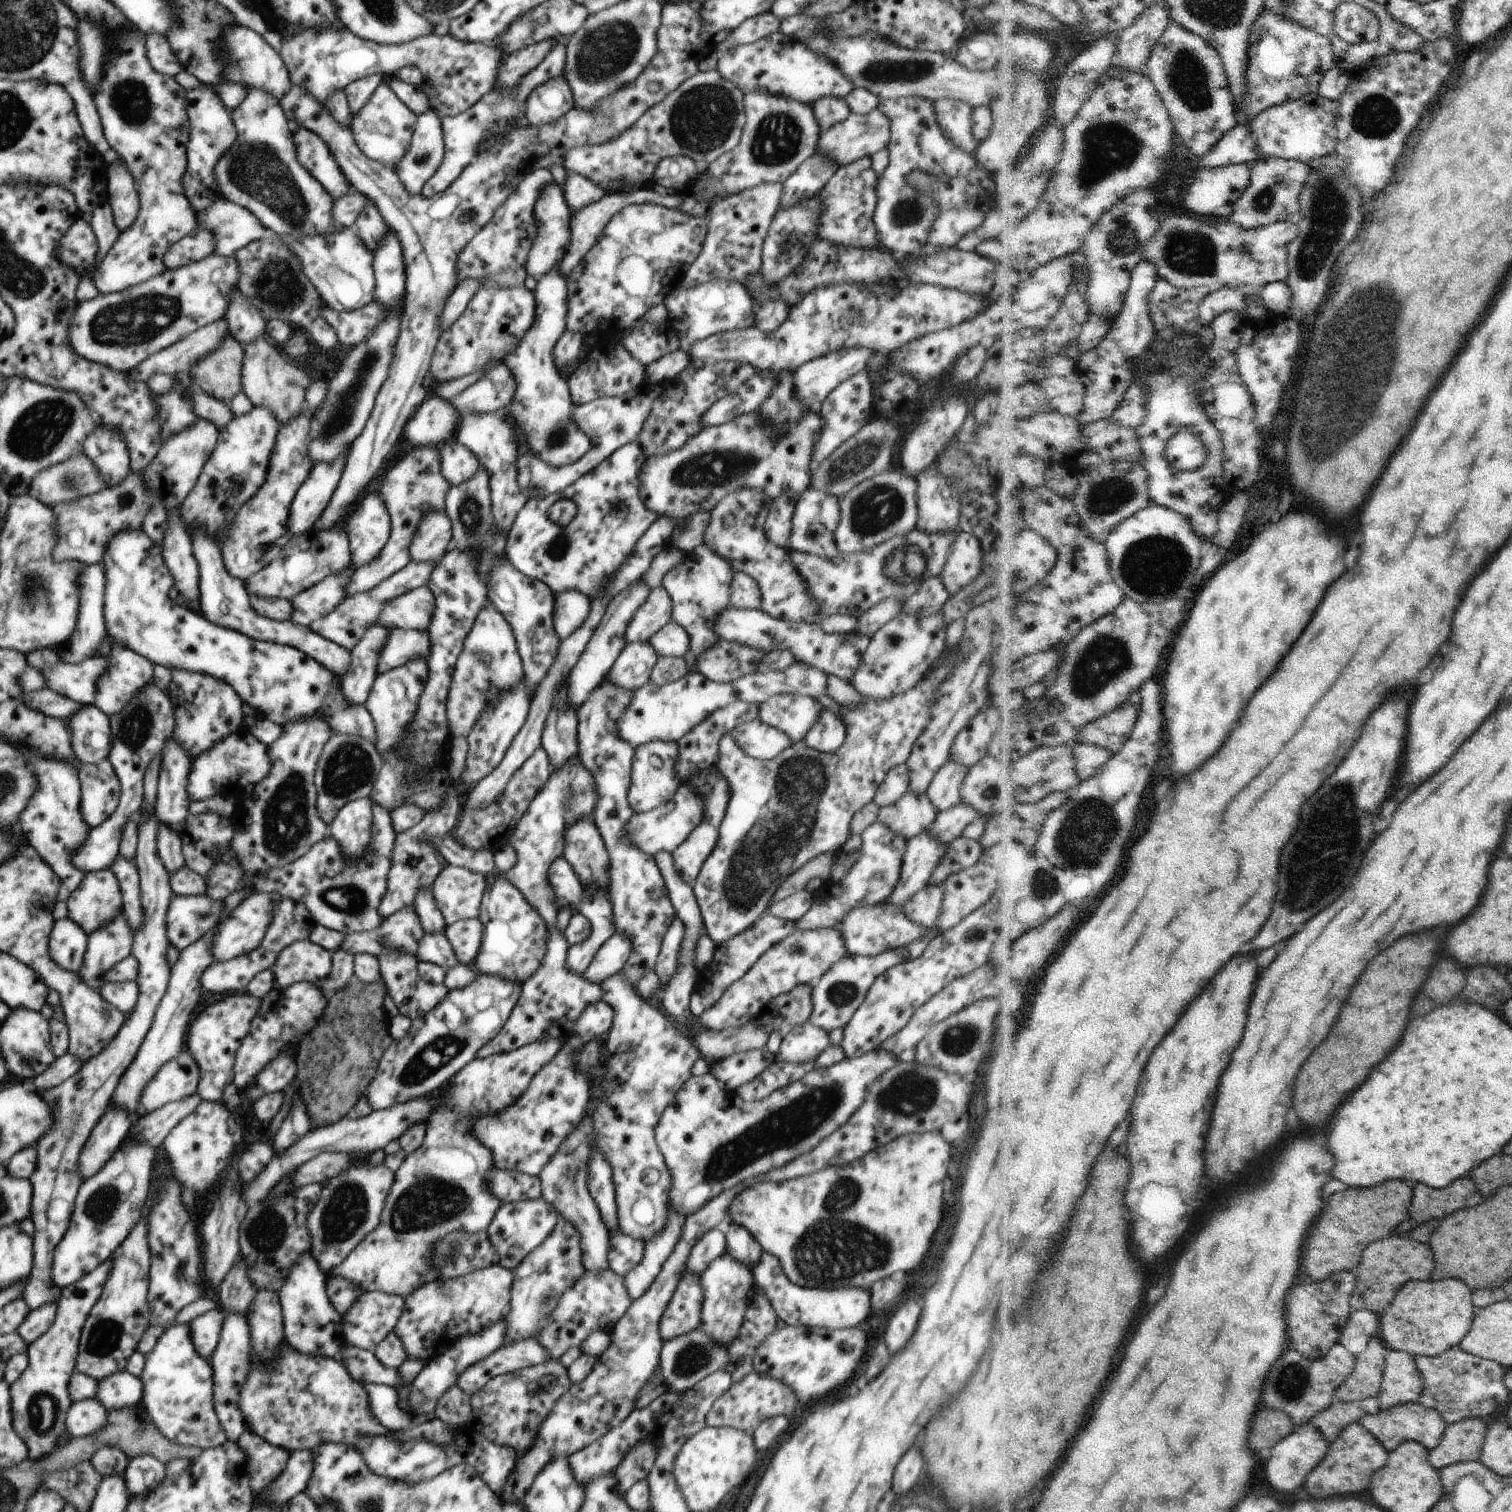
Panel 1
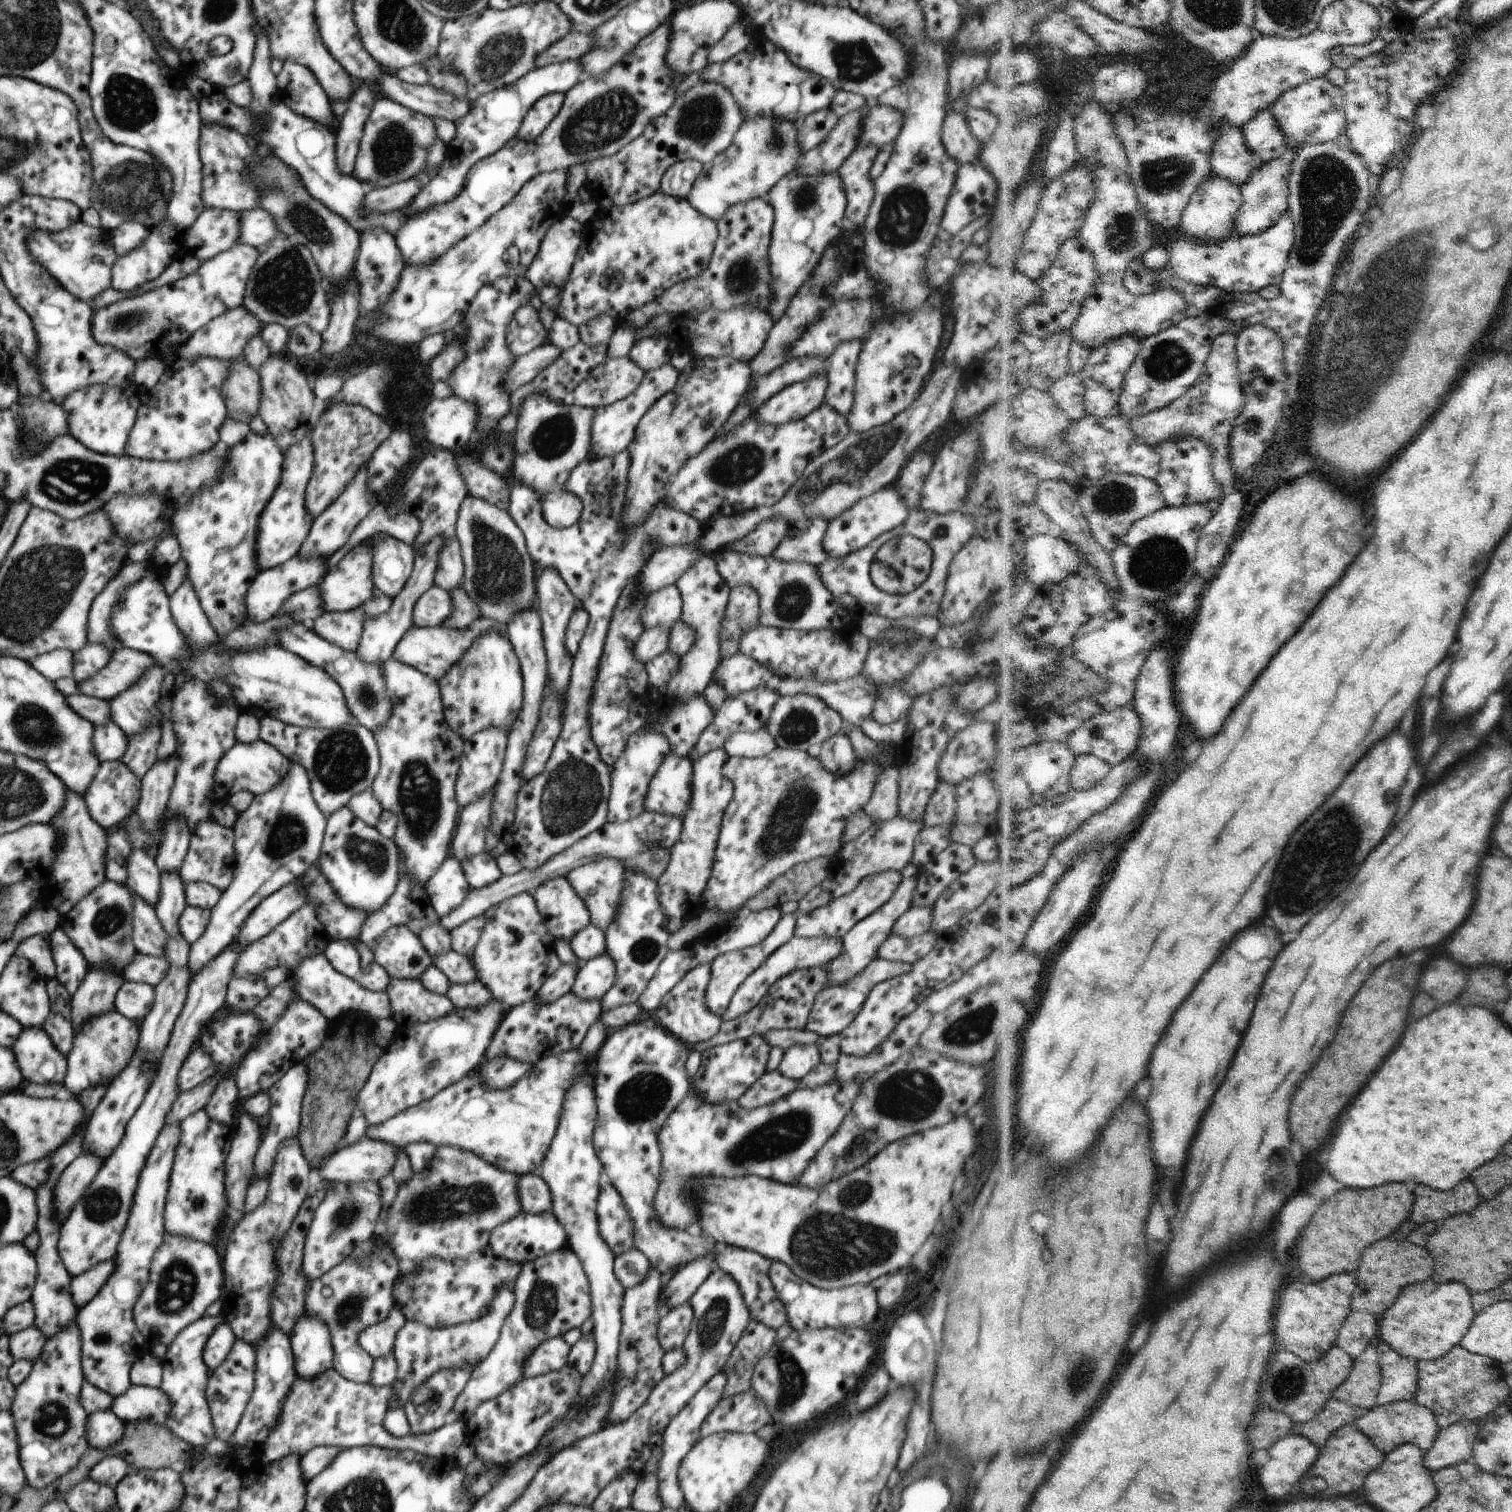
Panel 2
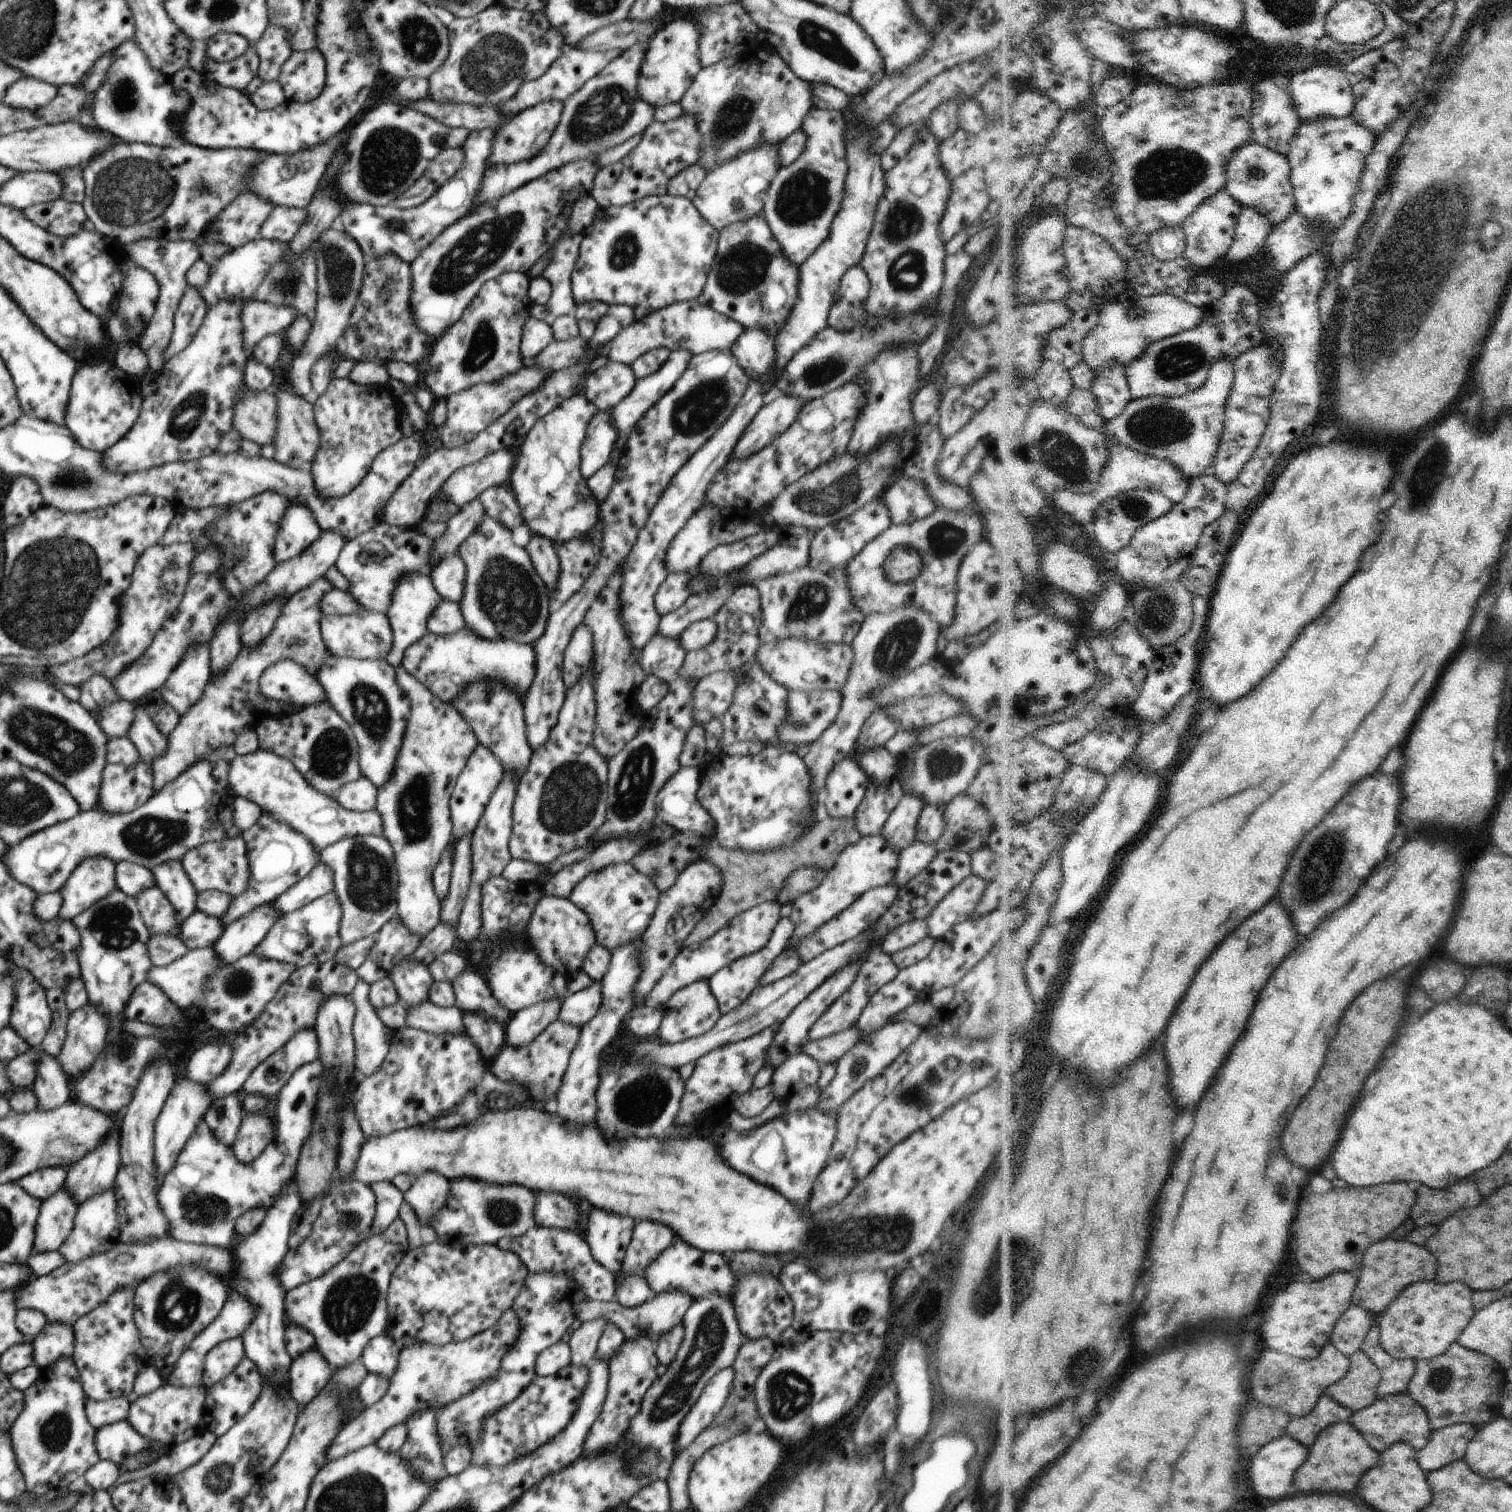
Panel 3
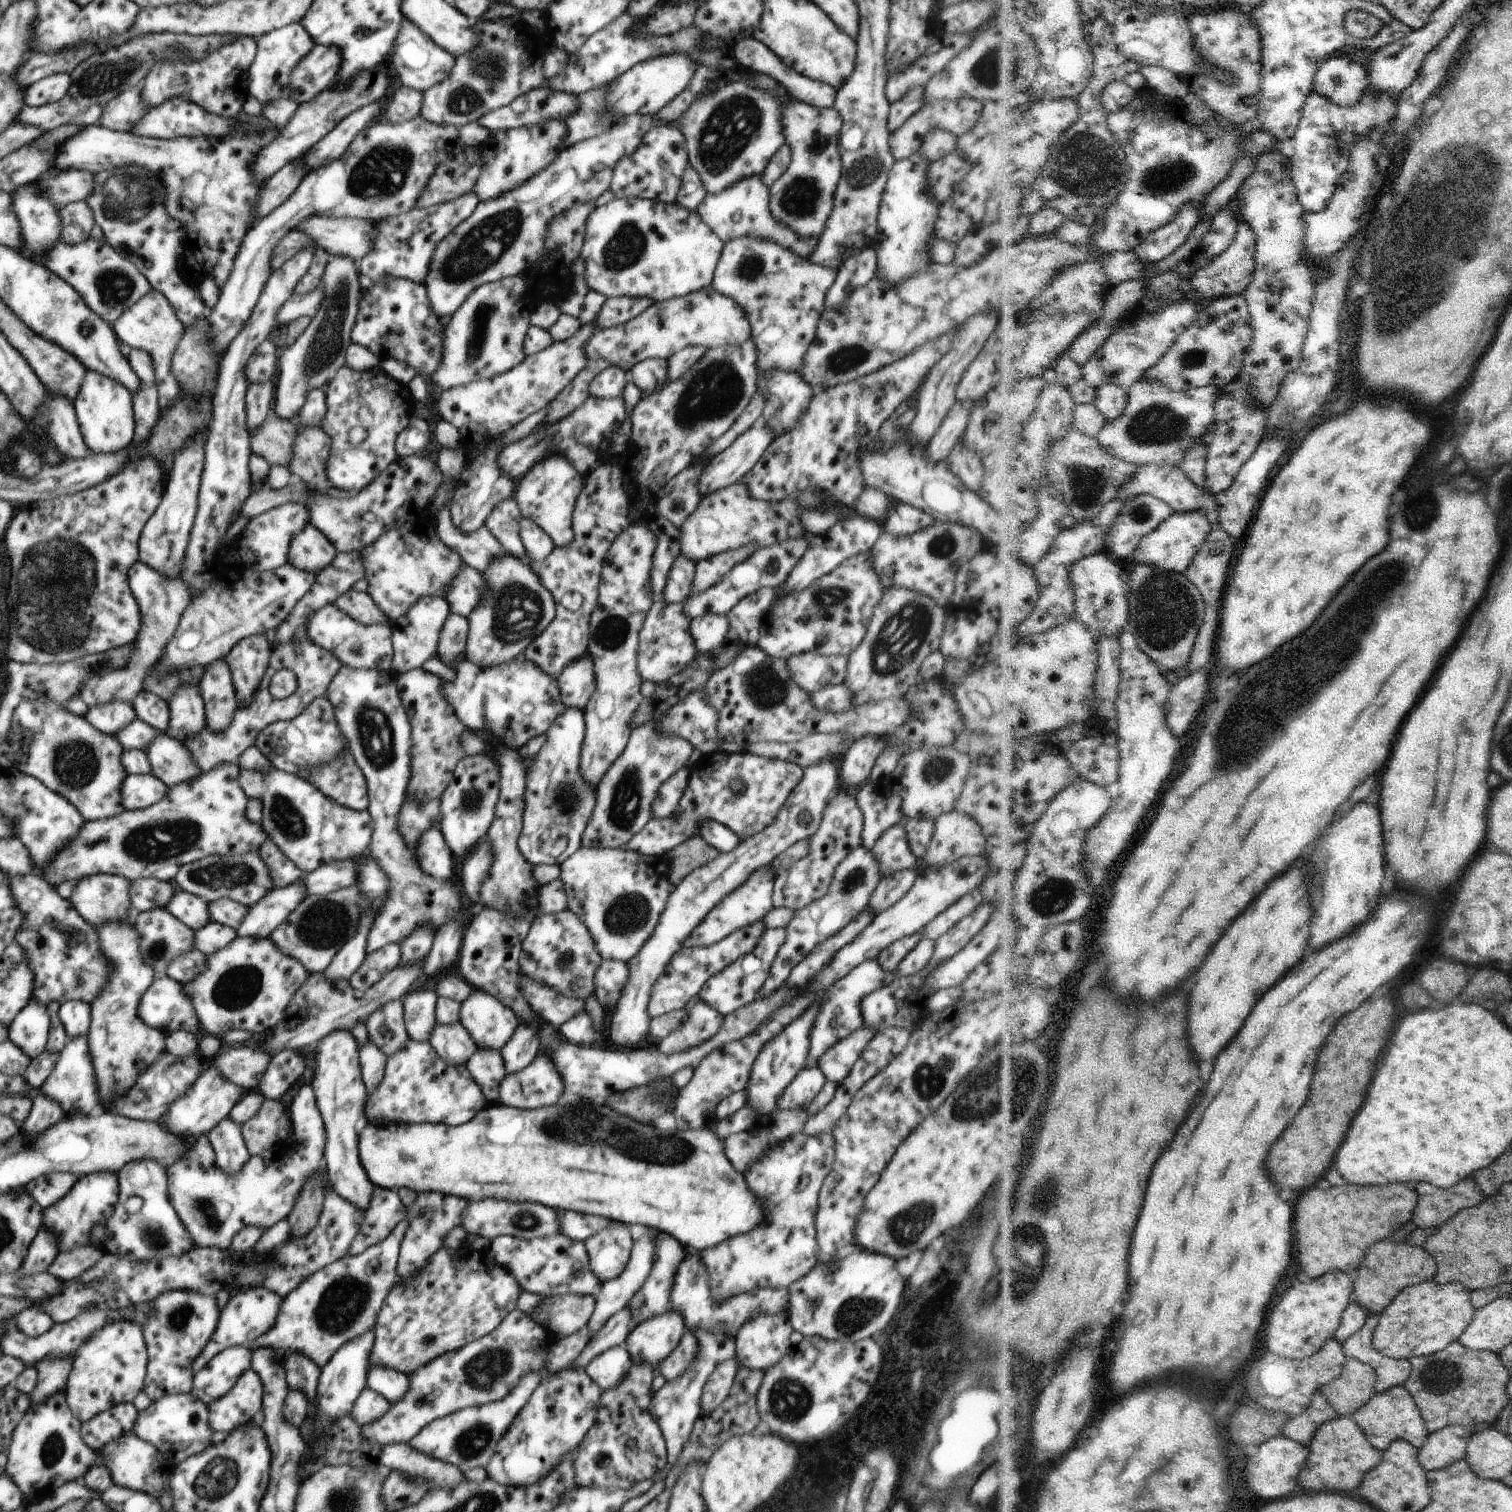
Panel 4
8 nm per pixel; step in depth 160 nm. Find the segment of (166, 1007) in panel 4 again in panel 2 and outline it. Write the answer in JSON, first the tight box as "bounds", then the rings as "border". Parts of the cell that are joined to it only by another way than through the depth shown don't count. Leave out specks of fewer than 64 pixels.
{"bounds":[115,981,155,1020],"border":[[[124,981],[115,996],[115,1011],[130,1020],[144,1020],[155,1001],[151,984]]]}

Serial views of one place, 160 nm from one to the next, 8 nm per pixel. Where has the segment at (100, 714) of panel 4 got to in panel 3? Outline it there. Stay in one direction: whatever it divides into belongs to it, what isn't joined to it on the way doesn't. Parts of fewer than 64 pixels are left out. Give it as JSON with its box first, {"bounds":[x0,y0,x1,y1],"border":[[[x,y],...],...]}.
{"bounds":[79,675,122,715],"border":[[[92,675],[79,689],[79,703],[93,715],[111,704],[122,701],[111,680],[104,675]]]}

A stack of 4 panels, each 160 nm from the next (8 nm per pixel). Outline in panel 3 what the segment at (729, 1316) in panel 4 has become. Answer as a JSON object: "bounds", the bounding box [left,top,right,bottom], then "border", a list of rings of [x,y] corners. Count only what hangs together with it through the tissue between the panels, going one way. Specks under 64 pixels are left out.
{"bounds":[644,1241,737,1301],"border":[[[684,1241],[666,1248],[657,1259],[649,1264],[644,1277],[656,1295],[668,1291],[680,1291],[690,1295],[693,1301],[712,1293],[734,1298],[737,1291],[737,1278],[723,1255],[698,1250]]]}

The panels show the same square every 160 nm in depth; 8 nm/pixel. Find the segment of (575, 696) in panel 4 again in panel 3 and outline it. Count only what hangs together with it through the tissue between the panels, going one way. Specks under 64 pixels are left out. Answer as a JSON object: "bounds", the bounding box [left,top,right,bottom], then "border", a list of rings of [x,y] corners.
{"bounds":[563,624,593,690],"border":[[[584,624],[578,625],[571,634],[570,642],[563,652],[563,681],[567,690],[572,688],[593,662],[593,636]]]}

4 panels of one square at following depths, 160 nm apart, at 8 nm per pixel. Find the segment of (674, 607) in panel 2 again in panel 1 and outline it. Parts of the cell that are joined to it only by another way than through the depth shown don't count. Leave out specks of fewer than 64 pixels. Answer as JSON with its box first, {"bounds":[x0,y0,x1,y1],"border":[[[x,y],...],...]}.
{"bounds":[624,586,673,642],"border":[[[662,586],[651,590],[647,601],[632,617],[624,638],[629,642],[648,641],[673,618],[673,602],[670,593]]]}

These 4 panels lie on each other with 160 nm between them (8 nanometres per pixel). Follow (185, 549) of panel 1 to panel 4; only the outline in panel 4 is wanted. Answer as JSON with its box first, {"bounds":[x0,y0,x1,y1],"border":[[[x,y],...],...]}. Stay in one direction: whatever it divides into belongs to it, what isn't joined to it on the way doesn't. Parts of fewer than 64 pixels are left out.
{"bounds":[166,686,205,744],"border":[[[196,686],[180,688],[168,702],[170,720],[166,734],[181,744],[198,735],[205,726],[205,706]]]}

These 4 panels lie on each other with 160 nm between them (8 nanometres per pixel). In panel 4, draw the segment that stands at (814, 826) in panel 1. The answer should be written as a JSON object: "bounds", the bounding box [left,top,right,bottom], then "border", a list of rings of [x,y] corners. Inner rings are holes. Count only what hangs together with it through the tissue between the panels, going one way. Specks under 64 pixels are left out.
{"bounds":[623,751,803,858],"border":[[[749,751],[702,753],[690,766],[688,786],[678,805],[678,812],[665,819],[651,818],[623,849],[657,858],[685,840],[698,835],[705,821],[716,821],[727,826],[742,840],[758,834],[775,820],[780,807],[787,801],[796,782],[803,777],[803,768],[790,761],[771,759]],[[732,781],[742,781],[745,791],[739,795],[731,789]]]}

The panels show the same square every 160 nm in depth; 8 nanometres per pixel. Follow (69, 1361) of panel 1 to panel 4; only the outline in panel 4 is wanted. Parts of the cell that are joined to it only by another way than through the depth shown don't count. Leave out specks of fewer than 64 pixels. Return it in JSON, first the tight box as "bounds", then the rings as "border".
{"bounds":[5,1391,97,1502],"border":[[[64,1391],[47,1398],[44,1403],[31,1404],[18,1426],[13,1430],[5,1466],[5,1474],[12,1479],[12,1482],[16,1483],[24,1502],[38,1502],[44,1498],[51,1498],[56,1488],[60,1488],[72,1480],[81,1482],[82,1477],[92,1468],[97,1452],[84,1444],[81,1424],[80,1420],[68,1408]]]}

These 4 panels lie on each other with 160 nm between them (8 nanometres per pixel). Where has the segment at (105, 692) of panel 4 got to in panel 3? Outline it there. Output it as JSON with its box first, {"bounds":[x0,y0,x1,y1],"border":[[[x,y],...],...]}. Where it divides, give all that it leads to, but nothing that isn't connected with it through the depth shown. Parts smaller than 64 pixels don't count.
{"bounds":[49,544,196,688],"border":[[[172,544],[172,546],[150,546],[136,561],[128,592],[122,600],[122,622],[116,632],[104,645],[96,647],[83,657],[54,665],[49,671],[63,685],[74,685],[80,688],[92,675],[104,675],[114,681],[117,676],[135,663],[146,646],[152,644],[152,638],[162,628],[168,616],[172,616],[184,596],[186,584],[192,576],[190,562],[196,556],[194,544]]]}

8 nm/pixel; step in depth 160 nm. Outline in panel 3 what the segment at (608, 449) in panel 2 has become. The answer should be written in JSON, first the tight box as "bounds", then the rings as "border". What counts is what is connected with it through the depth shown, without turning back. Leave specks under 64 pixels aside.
{"bounds":[611,349,692,435],"border":[[[686,349],[671,351],[666,362],[654,374],[636,379],[630,394],[611,409],[611,420],[618,435],[630,434],[646,411],[676,384],[692,357]]]}

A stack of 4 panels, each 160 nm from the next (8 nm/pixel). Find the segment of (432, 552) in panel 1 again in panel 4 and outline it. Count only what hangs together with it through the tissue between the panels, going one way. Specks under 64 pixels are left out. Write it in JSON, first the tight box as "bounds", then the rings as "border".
{"bounds":[445,566,490,618],"border":[[[470,566],[464,567],[450,584],[445,599],[452,613],[464,618],[481,602],[481,593],[490,589],[485,576]]]}

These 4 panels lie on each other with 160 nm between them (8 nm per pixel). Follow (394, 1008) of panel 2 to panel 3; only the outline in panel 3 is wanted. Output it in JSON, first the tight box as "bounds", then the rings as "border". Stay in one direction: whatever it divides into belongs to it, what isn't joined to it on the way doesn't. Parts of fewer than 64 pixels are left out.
{"bounds":[406,1000,465,1035],"border":[[[429,1000],[408,1008],[406,1026],[437,1035],[459,1035],[465,1028],[458,1007],[441,1007]]]}

